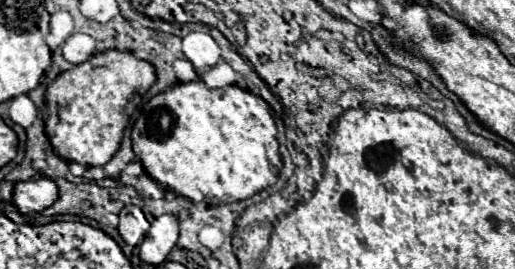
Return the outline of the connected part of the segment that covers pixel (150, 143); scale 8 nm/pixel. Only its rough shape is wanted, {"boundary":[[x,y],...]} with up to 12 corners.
{"boundary":[[202,80],[132,126],[146,174],[192,202],[282,170],[268,102]]}

